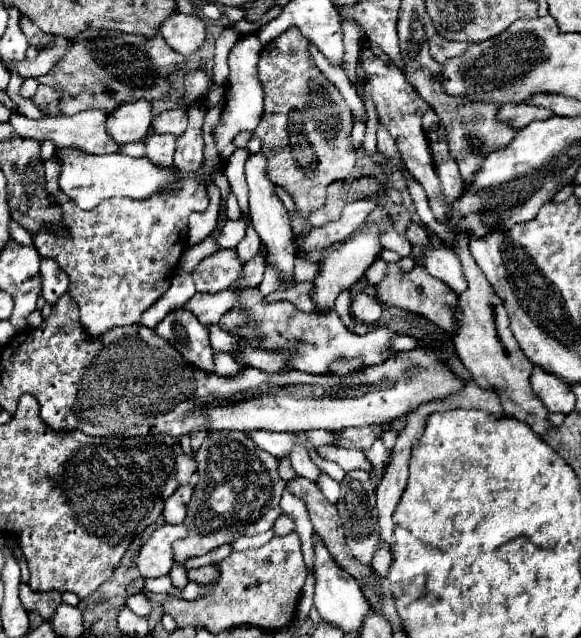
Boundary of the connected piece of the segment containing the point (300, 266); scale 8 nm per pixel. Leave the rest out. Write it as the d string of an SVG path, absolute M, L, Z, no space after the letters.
M302 259L295 260L295 276L294 282L312 282L318 272L318 264L312 264Z

